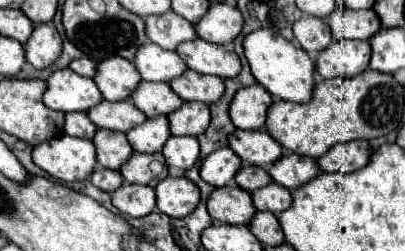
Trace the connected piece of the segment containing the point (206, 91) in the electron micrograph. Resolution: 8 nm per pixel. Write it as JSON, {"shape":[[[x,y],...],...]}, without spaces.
{"shape":[[[191,69],[173,79],[169,85],[183,101],[203,101],[207,105],[217,103],[217,99],[221,99],[221,95],[225,93],[225,83],[219,77],[201,75]]]}

